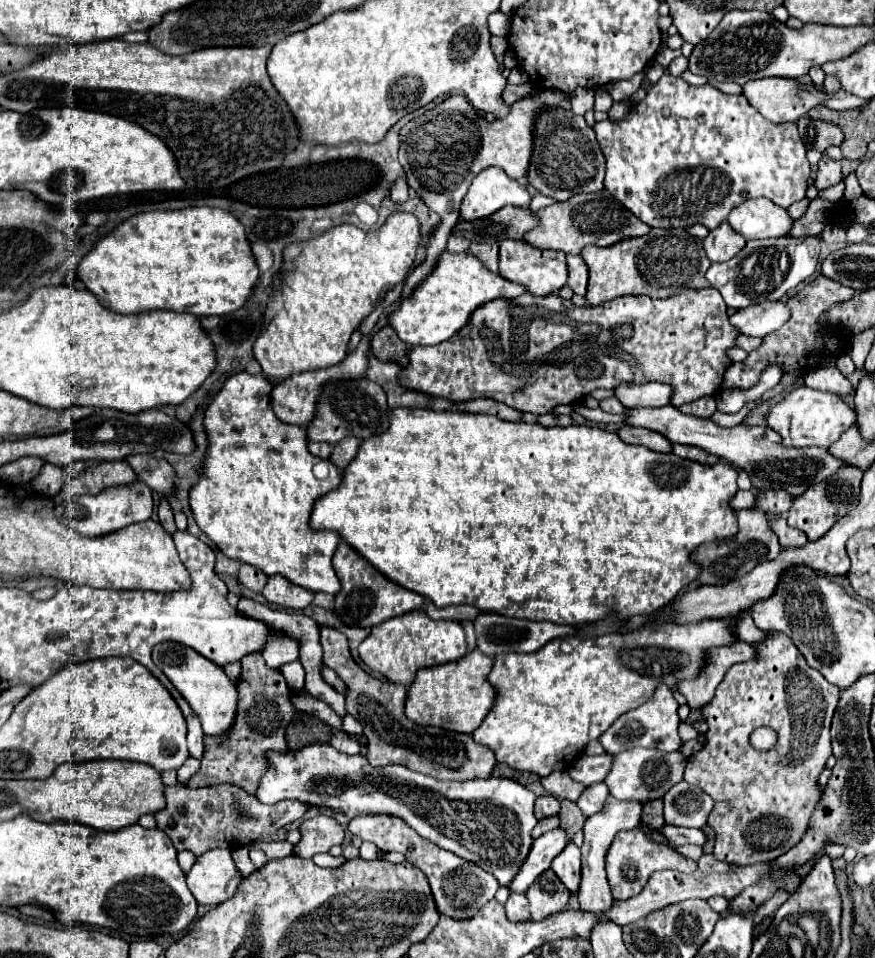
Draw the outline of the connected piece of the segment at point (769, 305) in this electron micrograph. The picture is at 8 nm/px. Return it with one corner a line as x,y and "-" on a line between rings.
763,301
763,303
755,303
751,307
739,309
729,319
735,327
741,329
743,335
765,337
765,335
781,329
789,317
791,317
791,313
785,303

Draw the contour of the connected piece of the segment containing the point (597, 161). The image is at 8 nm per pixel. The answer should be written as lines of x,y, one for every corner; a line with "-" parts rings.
551,109
539,115
535,127
535,147
529,165
529,183
543,195
549,195
557,201
567,201
575,193
593,193
603,189
603,171
605,159
595,143
593,129
585,123
583,117
573,115
571,111

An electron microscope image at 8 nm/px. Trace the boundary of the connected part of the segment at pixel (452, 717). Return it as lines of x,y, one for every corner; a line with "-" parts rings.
471,651
459,661
417,671
417,677
407,693
407,717
419,725
443,727
457,733
473,733
483,723
497,699
497,689
487,681
491,667
491,657
483,655
481,651

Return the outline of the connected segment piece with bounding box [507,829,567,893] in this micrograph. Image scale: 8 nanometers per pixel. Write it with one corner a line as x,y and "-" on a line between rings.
555,829
555,831
549,831
545,835
541,835
539,839
533,841
533,847
527,855
527,859
523,861
519,873
515,875
515,879
509,883
509,891
511,893
525,893
531,883
543,873
549,869
551,865
551,859
555,855
559,855
559,851
563,851
567,843
567,837
565,837
565,831
563,829

